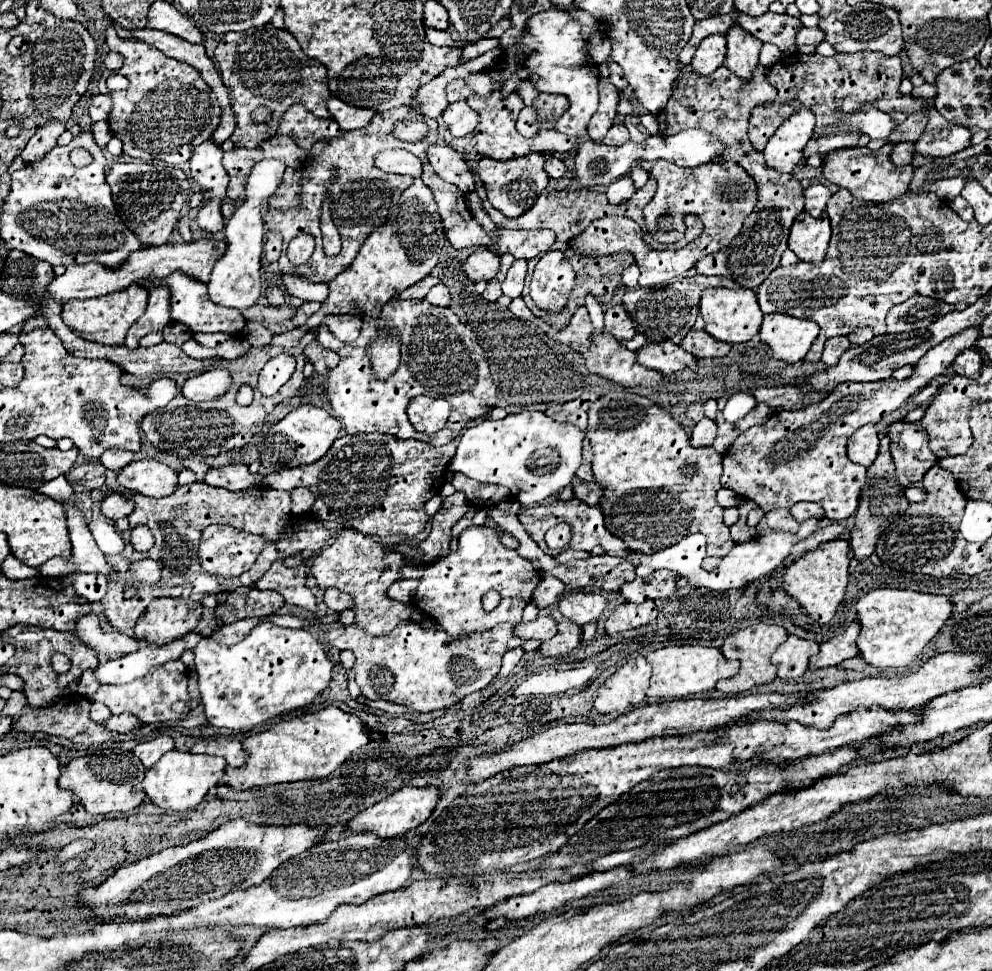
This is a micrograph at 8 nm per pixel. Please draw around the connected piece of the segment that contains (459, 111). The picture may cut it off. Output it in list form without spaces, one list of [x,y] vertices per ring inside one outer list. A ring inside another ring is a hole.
[[[460,100],[460,102],[450,104],[450,106],[444,110],[442,120],[444,120],[446,128],[450,130],[450,134],[460,138],[460,136],[470,134],[470,132],[476,128],[476,124],[480,122],[480,116],[478,116],[464,100]]]

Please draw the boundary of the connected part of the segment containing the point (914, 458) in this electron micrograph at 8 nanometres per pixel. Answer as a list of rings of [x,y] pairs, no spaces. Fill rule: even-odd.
[[[900,420],[888,426],[886,436],[890,438],[890,452],[900,486],[906,488],[920,482],[936,462],[934,452],[928,448],[928,432],[922,424],[908,424]]]

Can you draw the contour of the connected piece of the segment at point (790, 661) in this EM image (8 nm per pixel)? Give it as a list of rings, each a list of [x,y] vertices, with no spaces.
[[[788,636],[788,640],[772,654],[772,664],[778,668],[780,678],[800,678],[808,670],[808,660],[814,654],[818,654],[816,642]]]

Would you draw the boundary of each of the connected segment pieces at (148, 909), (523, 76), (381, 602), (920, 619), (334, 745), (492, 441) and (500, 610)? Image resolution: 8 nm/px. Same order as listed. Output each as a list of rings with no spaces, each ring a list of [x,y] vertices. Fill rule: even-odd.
[[[232,820],[222,824],[218,830],[206,834],[200,840],[194,840],[184,846],[166,848],[158,854],[152,854],[148,858],[142,858],[130,866],[120,868],[116,874],[112,874],[106,882],[102,882],[98,888],[84,888],[80,894],[82,904],[88,904],[90,910],[96,914],[104,914],[104,918],[126,918],[126,920],[144,920],[152,914],[180,914],[184,910],[196,908],[200,902],[222,898],[224,894],[232,890],[246,890],[248,886],[258,886],[264,882],[272,870],[276,870],[282,862],[288,858],[294,858],[302,854],[304,850],[310,850],[316,846],[316,842],[322,842],[322,836],[328,832],[328,826],[306,826],[306,824],[290,824],[290,826],[260,826],[248,820]]]
[[[550,8],[530,16],[526,20],[522,40],[514,48],[504,50],[500,60],[496,68],[482,70],[464,78],[464,82],[476,96],[488,98],[496,90],[496,82],[508,80],[508,76],[516,76],[520,80],[532,80],[532,86],[536,86],[538,92],[562,94],[570,102],[570,108],[560,116],[554,128],[566,136],[576,136],[582,142],[590,142],[586,126],[598,108],[600,72],[590,56],[590,44],[582,36],[582,26],[580,22],[576,22],[576,18],[570,16],[570,12]]]
[[[342,530],[340,536],[314,558],[312,576],[322,590],[338,588],[350,594],[356,600],[356,624],[374,636],[382,636],[394,630],[398,622],[410,620],[412,608],[386,596],[388,586],[400,576],[400,564],[402,554],[386,554],[384,546],[370,536],[362,536],[356,530]]]
[[[880,588],[862,596],[856,608],[858,620],[862,624],[856,642],[864,662],[876,668],[904,668],[922,652],[922,648],[938,634],[938,630],[950,618],[952,602],[948,600],[948,596]]]
[[[328,706],[324,710],[280,722],[268,730],[244,738],[242,748],[246,752],[246,764],[240,768],[226,766],[226,780],[234,790],[250,790],[254,786],[268,786],[278,782],[326,778],[354,750],[368,742],[366,726],[358,716],[346,714],[336,706]]]
[[[544,412],[510,414],[504,420],[496,420],[496,422],[484,420],[464,430],[456,456],[450,462],[450,472],[462,472],[468,478],[474,478],[478,482],[506,486],[520,504],[536,506],[542,504],[542,500],[550,498],[552,494],[558,494],[564,486],[572,482],[582,462],[582,440],[584,440],[584,430],[580,430],[574,424],[558,424],[552,418],[548,418]]]
[[[474,526],[460,534],[456,552],[424,568],[424,576],[420,578],[420,586],[414,596],[414,606],[450,636],[484,632],[500,622],[520,624],[522,610],[530,602],[538,580],[538,572],[532,564],[516,554],[516,550],[504,548],[494,528]],[[488,590],[496,590],[502,596],[500,604],[492,612],[484,612],[482,608],[482,596]]]

